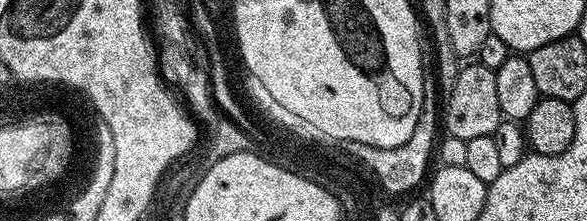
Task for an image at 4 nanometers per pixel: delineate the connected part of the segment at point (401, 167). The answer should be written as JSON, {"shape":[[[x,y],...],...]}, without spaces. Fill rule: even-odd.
{"shape":[[[424,72],[424,103],[420,111],[420,119],[416,123],[416,131],[412,131],[408,143],[400,147],[385,149],[384,147],[368,147],[368,143],[347,141],[350,153],[355,153],[357,159],[364,162],[362,169],[374,172],[375,179],[390,193],[406,193],[409,189],[416,188],[422,180],[422,184],[427,180],[428,170],[431,168],[430,157],[432,161],[432,154],[436,149],[436,138],[440,133],[440,101],[437,89],[440,89],[440,78],[437,72]]]}

